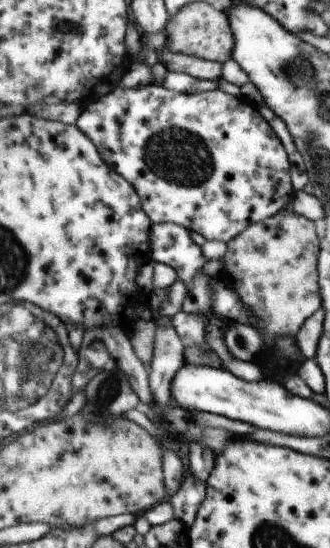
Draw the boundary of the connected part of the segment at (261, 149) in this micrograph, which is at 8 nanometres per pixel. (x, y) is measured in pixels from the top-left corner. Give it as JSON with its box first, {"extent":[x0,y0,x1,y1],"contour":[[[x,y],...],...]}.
{"extent":[76,84,295,244],"contour":[[[155,84],[130,90],[117,87],[110,94],[104,95],[87,105],[77,118],[76,126],[95,144],[97,151],[101,154],[101,159],[104,159],[104,162],[110,168],[113,168],[113,171],[122,175],[136,189],[143,211],[149,216],[153,224],[173,222],[186,227],[189,231],[201,233],[207,240],[221,240],[227,244],[246,227],[270,218],[281,211],[291,201],[295,193],[290,178],[291,164],[288,153],[271,126],[263,119],[256,106],[251,102],[219,89],[189,95],[180,94],[168,90],[165,86],[156,86]]]}

